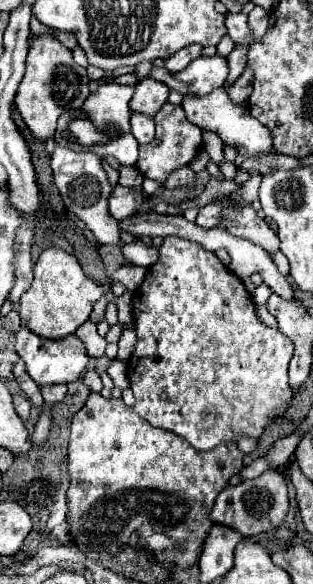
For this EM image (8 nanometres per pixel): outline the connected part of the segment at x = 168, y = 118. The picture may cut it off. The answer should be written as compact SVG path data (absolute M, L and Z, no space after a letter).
M171 103L163 105L163 109L155 115L155 125L157 125L157 133L155 133L155 139L149 143L149 145L141 145L139 147L139 161L137 161L137 169L157 181L157 183L165 183L165 179L169 177L171 171L179 169L179 167L185 167L195 155L197 151L201 149L201 137L203 137L203 131L197 129L197 125L189 123L183 109L181 107L175 107Z

